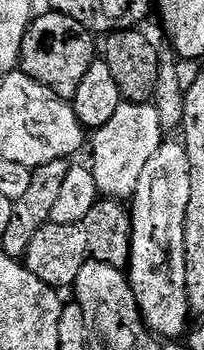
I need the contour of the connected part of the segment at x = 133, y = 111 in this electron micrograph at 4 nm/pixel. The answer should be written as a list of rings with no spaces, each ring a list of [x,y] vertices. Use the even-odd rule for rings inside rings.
[[[124,102],[117,109],[117,113],[113,113],[112,119],[104,127],[98,128],[94,135],[95,140],[92,143],[90,140],[89,143],[89,151],[91,147],[89,166],[97,181],[100,196],[116,201],[130,200],[137,189],[137,181],[141,181],[141,172],[144,171],[145,165],[149,162],[149,157],[153,157],[153,153],[157,153],[159,146],[165,142],[165,132],[157,117],[157,109],[150,102]]]

